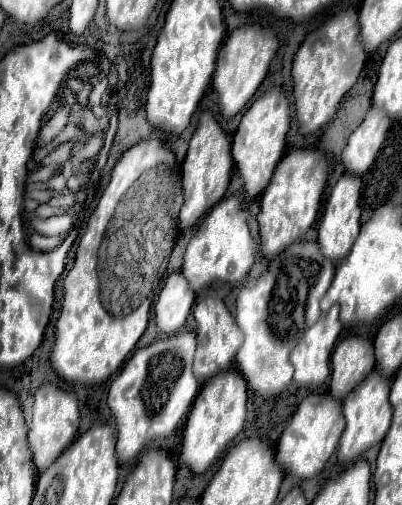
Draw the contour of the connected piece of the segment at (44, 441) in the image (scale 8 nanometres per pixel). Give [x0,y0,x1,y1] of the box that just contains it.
[29,385,79,471]

